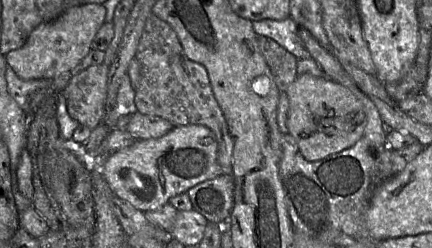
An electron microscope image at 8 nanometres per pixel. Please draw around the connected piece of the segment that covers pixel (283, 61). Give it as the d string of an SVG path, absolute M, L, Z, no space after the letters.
M259 35L258 43L278 89L286 92L297 77L298 59L273 39Z

